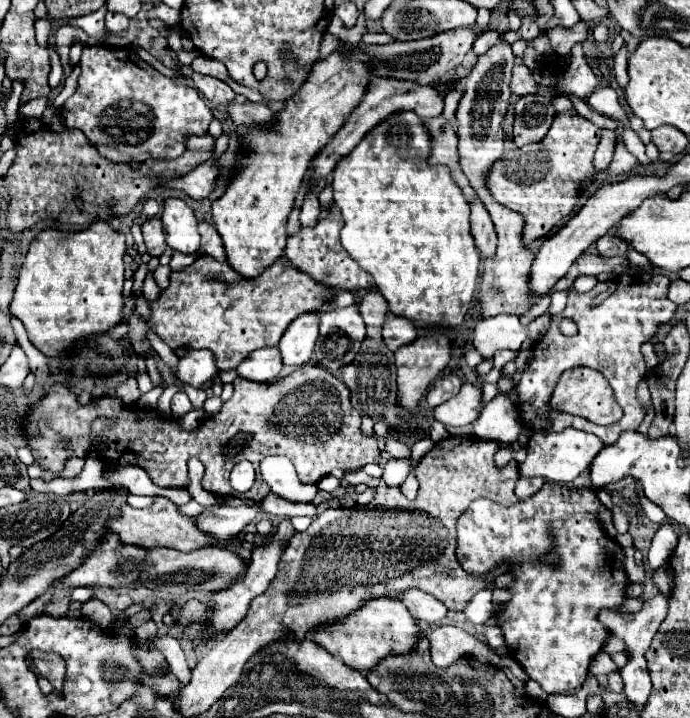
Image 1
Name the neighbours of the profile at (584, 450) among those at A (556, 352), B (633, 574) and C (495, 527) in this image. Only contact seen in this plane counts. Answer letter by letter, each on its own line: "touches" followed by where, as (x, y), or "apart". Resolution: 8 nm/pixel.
A: touches (583, 431)
B: apart
C: touches (558, 483)

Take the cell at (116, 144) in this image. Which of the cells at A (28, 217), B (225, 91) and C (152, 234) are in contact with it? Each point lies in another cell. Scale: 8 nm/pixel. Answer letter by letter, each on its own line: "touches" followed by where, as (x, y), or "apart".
A: touches (95, 147)
B: touches (206, 101)
C: apart

